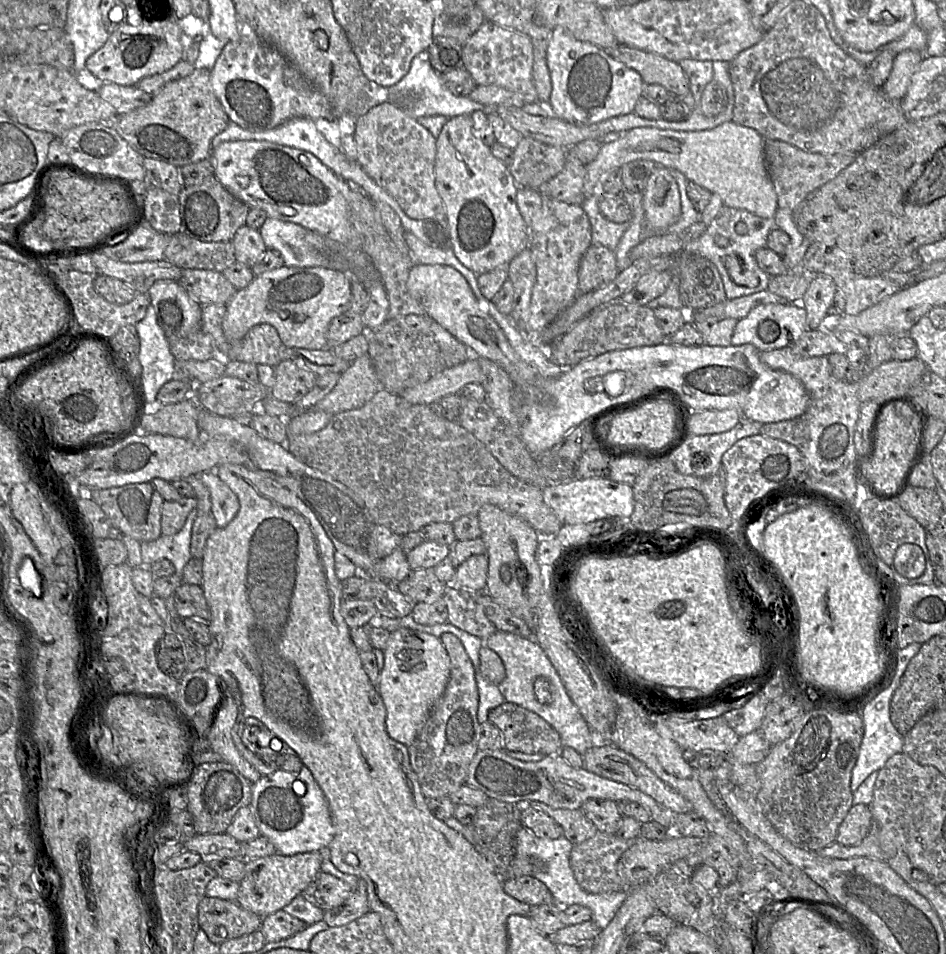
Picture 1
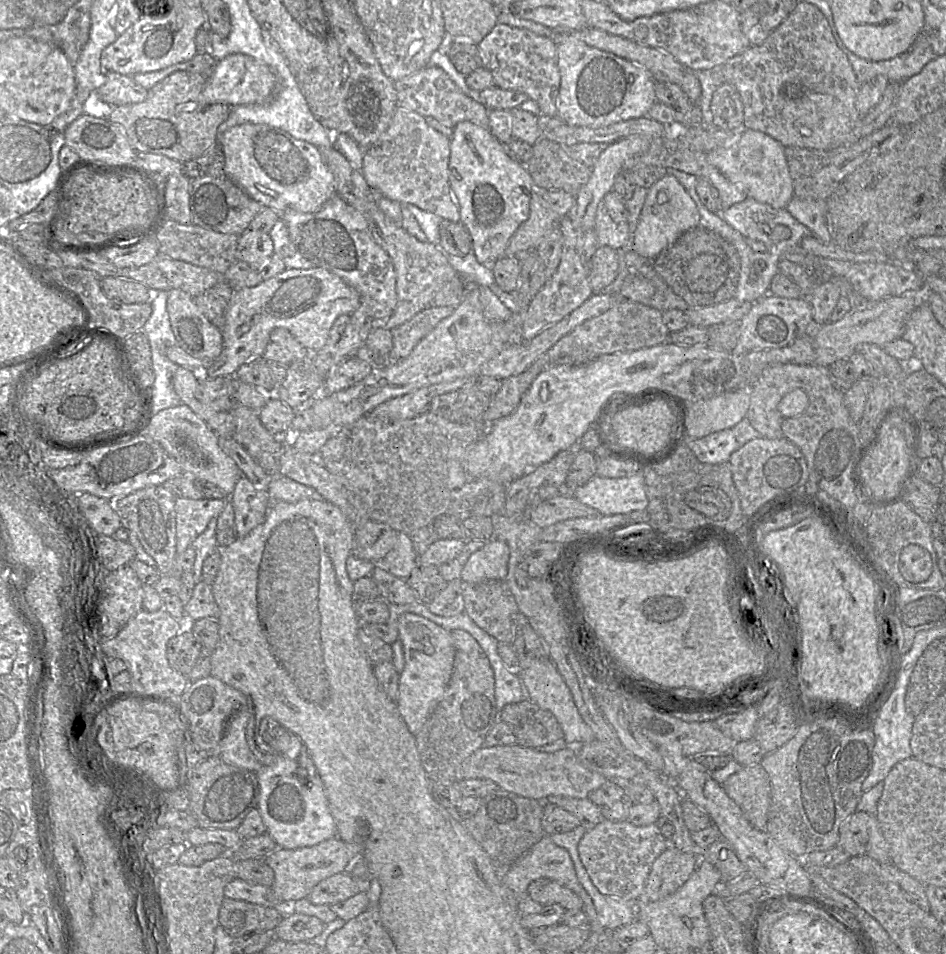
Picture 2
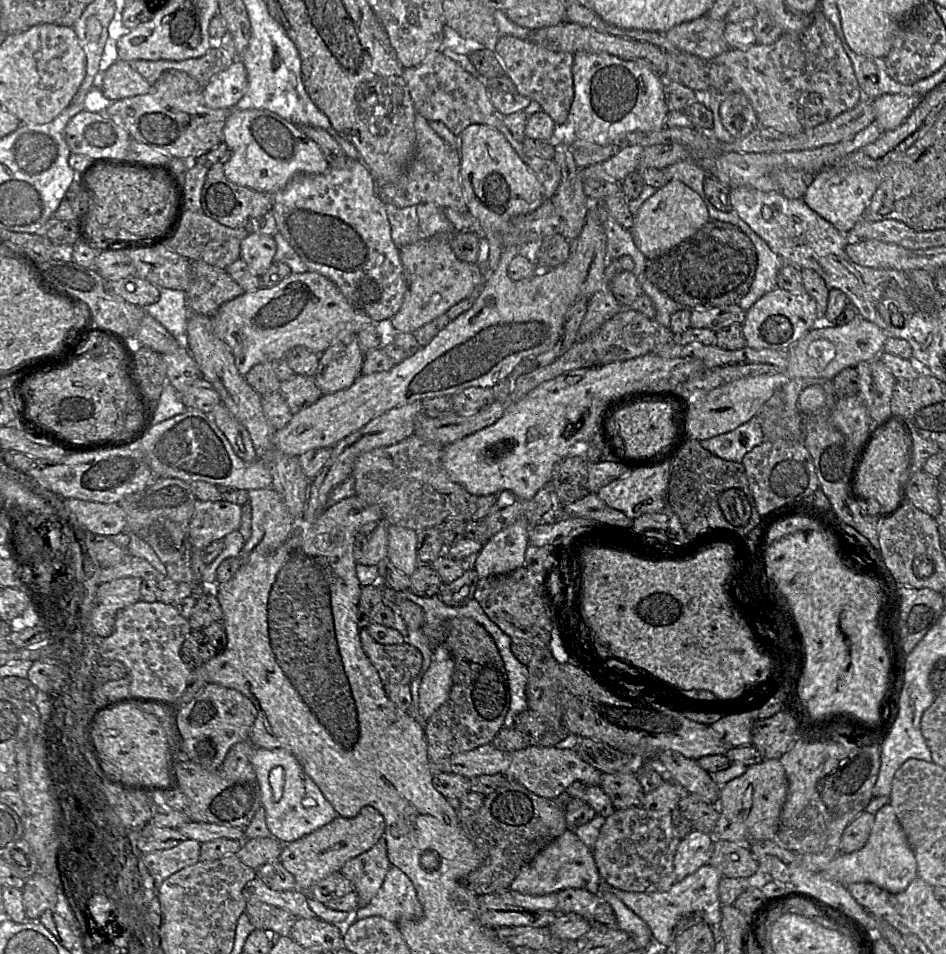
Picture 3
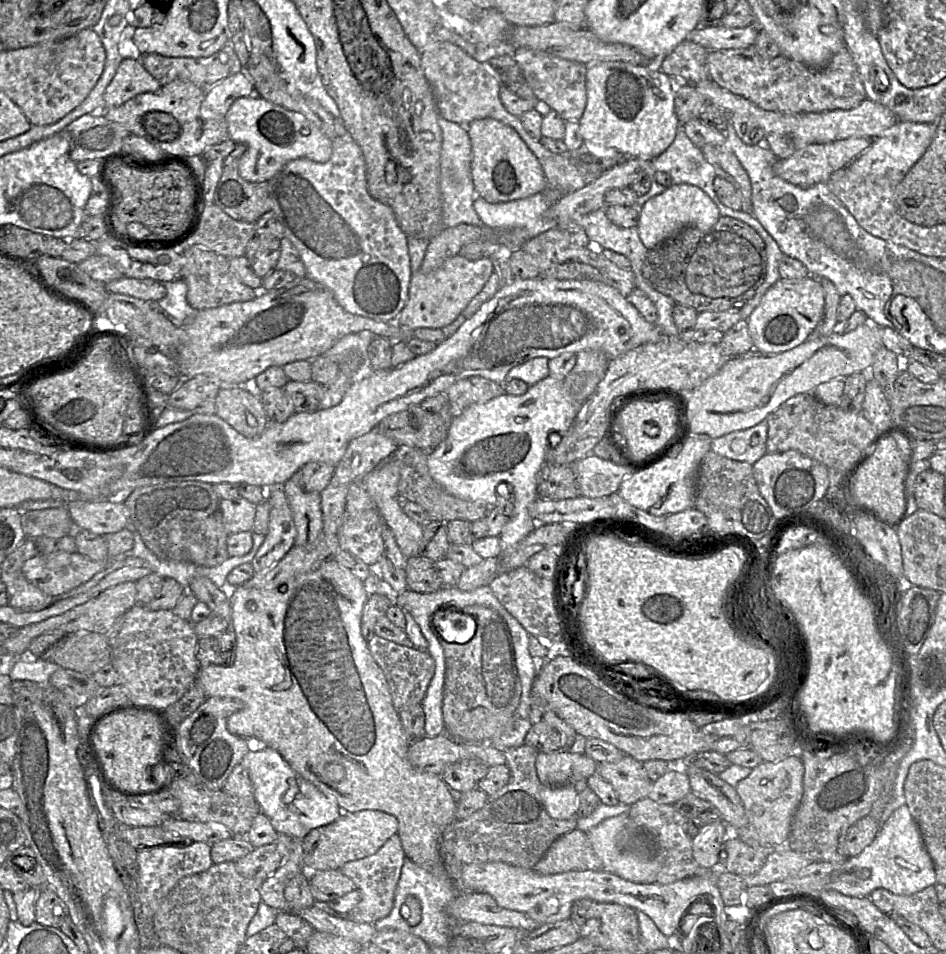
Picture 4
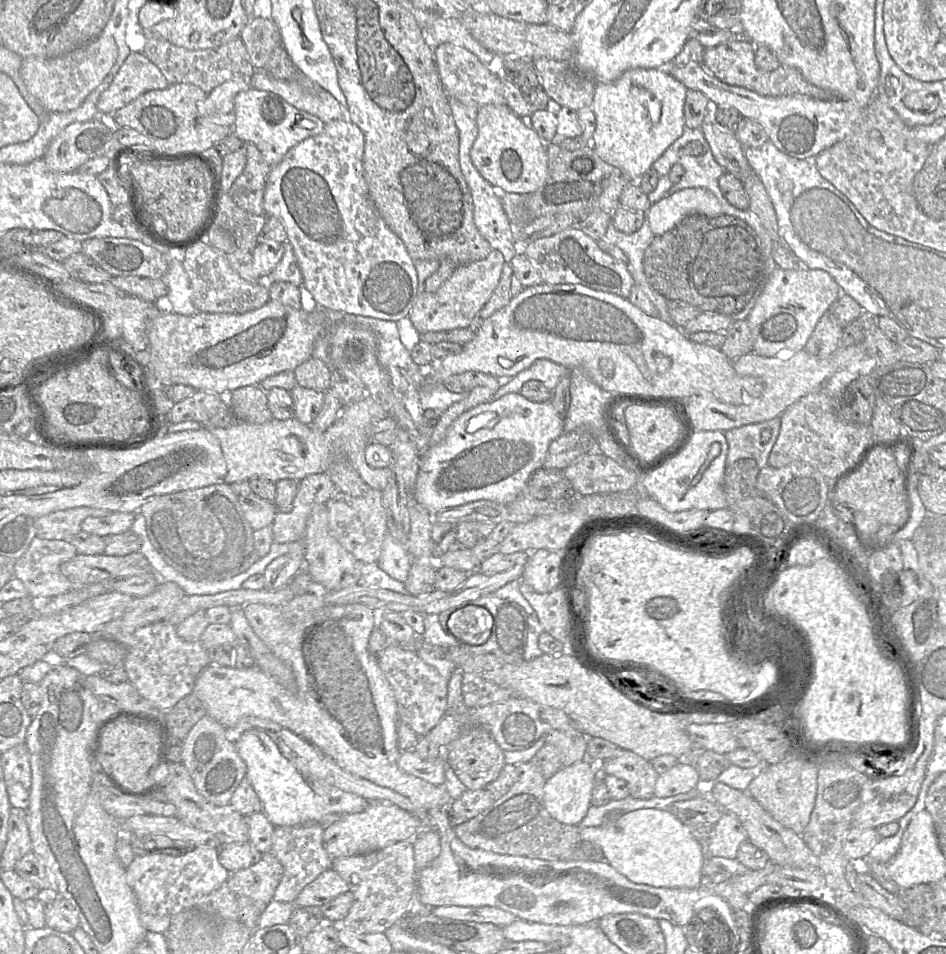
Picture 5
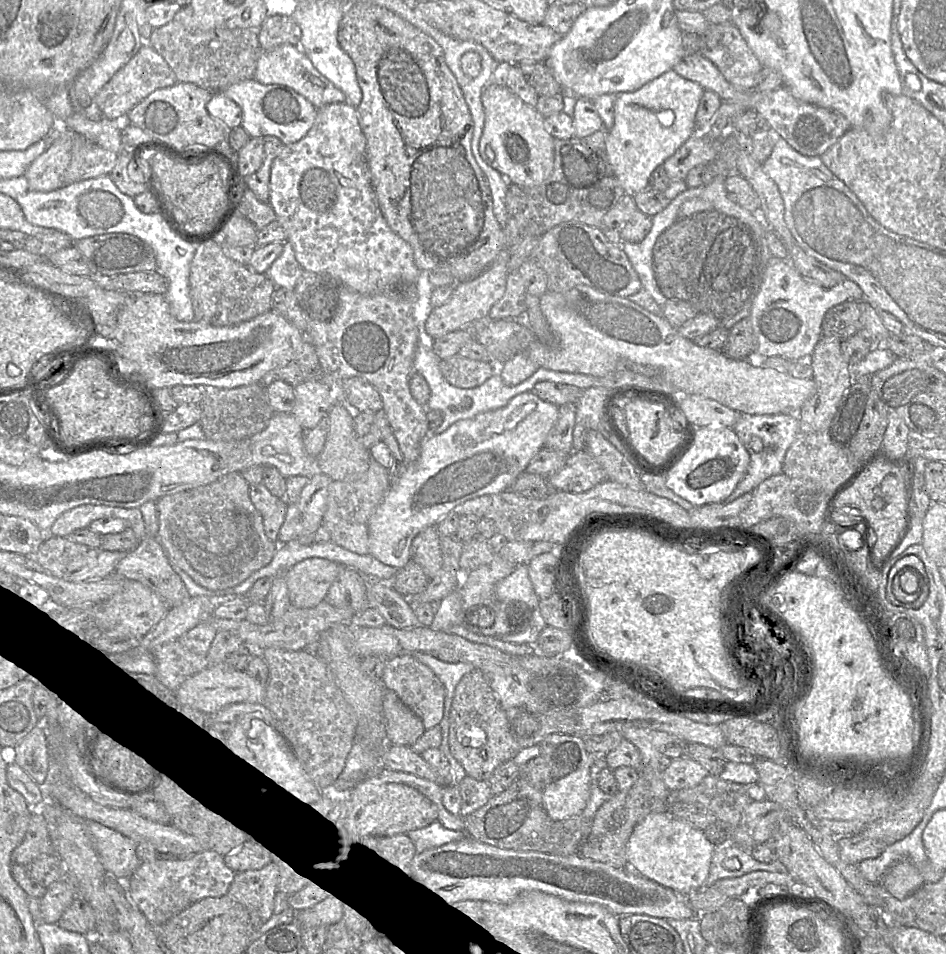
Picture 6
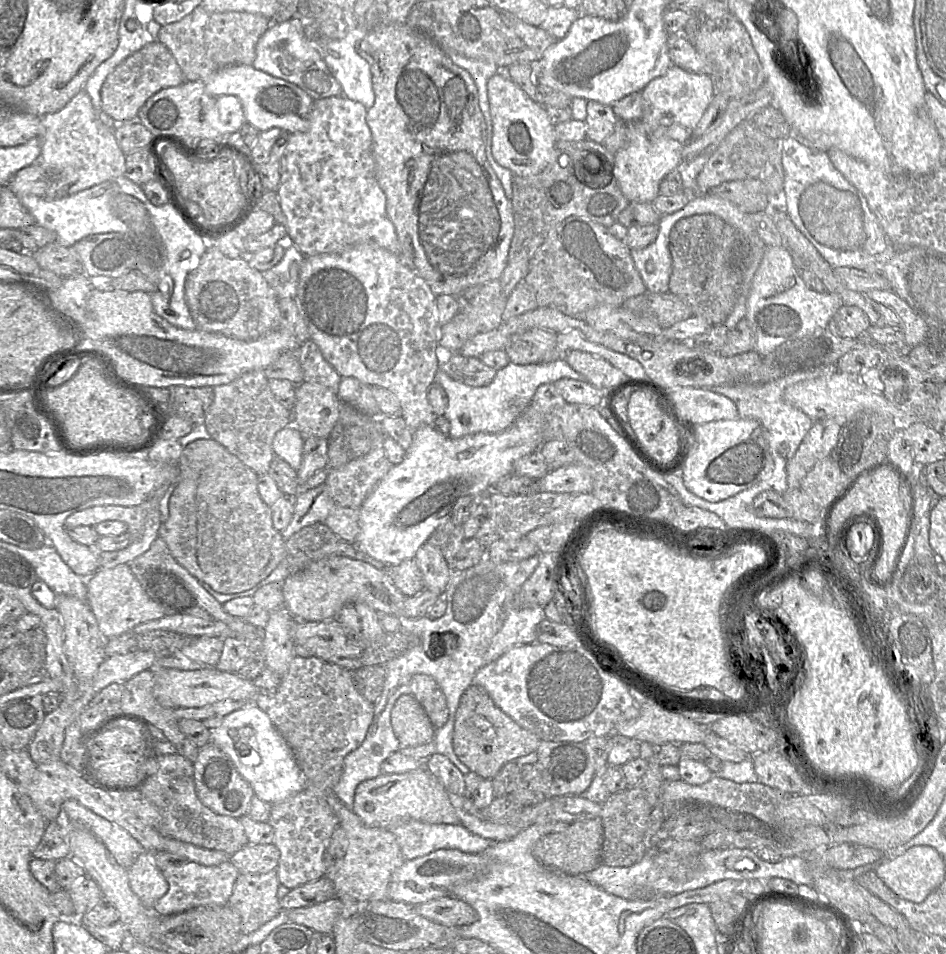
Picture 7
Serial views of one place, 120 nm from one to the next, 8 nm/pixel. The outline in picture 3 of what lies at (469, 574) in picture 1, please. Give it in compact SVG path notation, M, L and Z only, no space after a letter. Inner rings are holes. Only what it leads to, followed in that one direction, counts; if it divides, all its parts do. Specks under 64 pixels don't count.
M517 520L483 543L474 565L479 578L509 574L524 566L530 528L525 520Z

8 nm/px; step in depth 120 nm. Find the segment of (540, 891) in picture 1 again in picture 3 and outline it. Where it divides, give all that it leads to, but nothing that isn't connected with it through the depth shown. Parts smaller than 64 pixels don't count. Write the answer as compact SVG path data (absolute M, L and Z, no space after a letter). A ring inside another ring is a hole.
M563 889L556 893L557 912L576 913L583 917L593 929L617 927L612 907L600 894L593 894L583 889Z

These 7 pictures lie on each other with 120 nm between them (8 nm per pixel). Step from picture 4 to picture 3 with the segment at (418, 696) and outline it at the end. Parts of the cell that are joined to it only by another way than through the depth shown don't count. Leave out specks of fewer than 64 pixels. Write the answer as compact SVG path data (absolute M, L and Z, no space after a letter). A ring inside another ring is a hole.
M365 626L361 627L359 636L362 648L377 670L385 690L389 684L410 684L416 677L420 677L423 658L418 649L406 643L380 644L371 637Z

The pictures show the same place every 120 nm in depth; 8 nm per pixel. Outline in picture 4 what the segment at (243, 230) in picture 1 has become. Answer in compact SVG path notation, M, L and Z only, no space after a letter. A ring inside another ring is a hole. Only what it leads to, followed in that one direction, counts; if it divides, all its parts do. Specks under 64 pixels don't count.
M255 236L247 244L245 256L255 275L263 279L277 265L280 256L279 239Z

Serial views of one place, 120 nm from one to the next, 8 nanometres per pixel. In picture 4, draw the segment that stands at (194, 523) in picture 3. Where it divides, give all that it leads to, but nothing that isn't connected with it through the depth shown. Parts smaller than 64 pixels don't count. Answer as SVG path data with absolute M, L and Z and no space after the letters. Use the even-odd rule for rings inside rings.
M238 497L232 500L220 500L223 525L229 534L251 531L254 524L256 505Z

